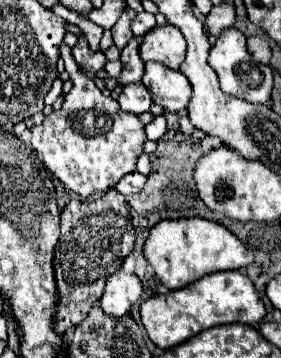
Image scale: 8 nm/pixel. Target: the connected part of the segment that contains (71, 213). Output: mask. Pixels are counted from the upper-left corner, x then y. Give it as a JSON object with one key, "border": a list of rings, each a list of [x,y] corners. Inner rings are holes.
{"border":[[[110,188],[106,194],[102,194],[96,200],[70,200],[64,206],[60,242],[56,244],[56,254],[54,254],[54,272],[56,272],[56,288],[58,288],[56,312],[52,316],[54,332],[58,332],[62,336],[68,328],[78,326],[88,316],[90,308],[96,302],[100,302],[108,276],[112,272],[120,270],[124,258],[134,250],[136,236],[138,236],[138,230],[130,222],[130,206],[128,206],[126,198],[116,188]]]}

